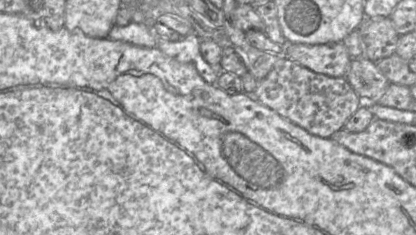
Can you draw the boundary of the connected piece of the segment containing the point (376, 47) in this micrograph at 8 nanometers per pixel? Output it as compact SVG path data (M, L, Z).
M390 17L365 18L358 30L367 59L377 62L395 53L400 35Z

